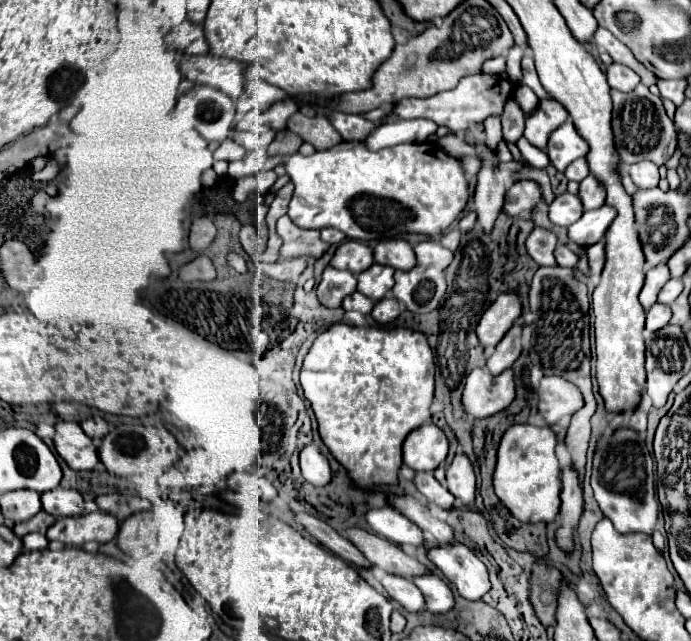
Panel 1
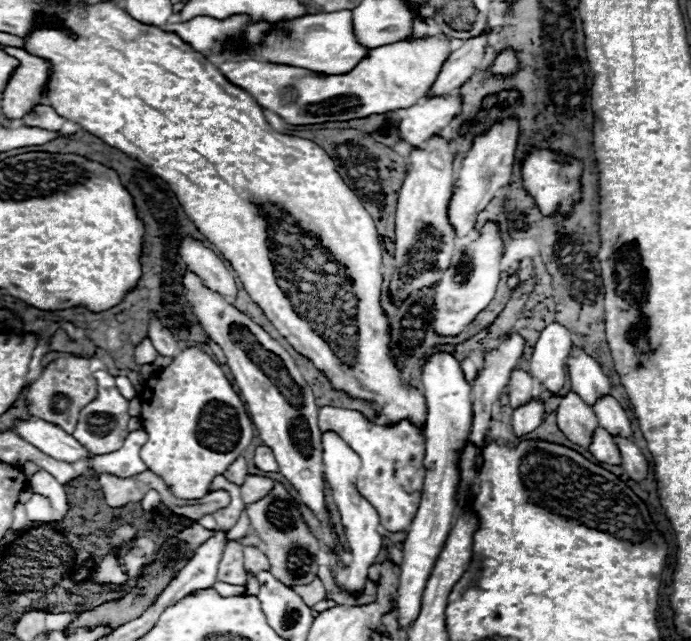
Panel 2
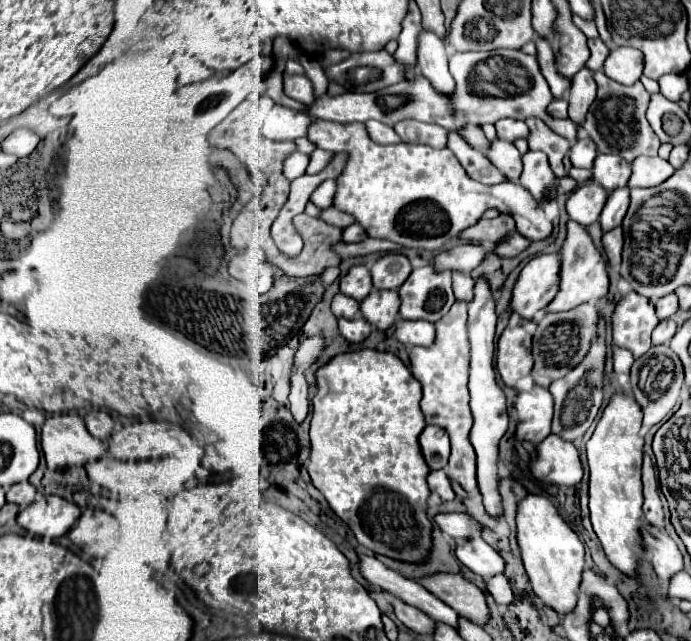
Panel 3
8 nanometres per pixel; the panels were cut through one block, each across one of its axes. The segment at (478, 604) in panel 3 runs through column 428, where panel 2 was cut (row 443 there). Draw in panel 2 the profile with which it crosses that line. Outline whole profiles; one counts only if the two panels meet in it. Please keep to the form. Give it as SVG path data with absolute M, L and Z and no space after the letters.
M574 392L566 394L556 410L558 428L574 444L588 448L592 442L592 430L598 428L598 418L594 410Z

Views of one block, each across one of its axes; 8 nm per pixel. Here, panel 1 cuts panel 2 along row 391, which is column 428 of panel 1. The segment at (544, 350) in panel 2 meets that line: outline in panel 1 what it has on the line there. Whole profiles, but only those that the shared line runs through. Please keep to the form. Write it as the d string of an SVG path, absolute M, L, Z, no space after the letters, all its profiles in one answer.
M460 542L440 544L428 550L428 560L456 586L466 600L480 600L490 590L486 566Z

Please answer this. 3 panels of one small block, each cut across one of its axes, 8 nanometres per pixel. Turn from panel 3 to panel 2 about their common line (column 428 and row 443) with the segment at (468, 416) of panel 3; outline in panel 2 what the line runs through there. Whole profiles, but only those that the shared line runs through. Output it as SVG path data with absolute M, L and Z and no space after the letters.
M324 406L318 410L320 432L336 432L362 460L362 468L358 472L360 494L378 510L380 522L390 532L404 532L412 524L412 518L418 512L422 486L426 478L424 468L424 432L420 432L410 420L400 420L394 426L376 424L376 420L368 420L362 412Z

